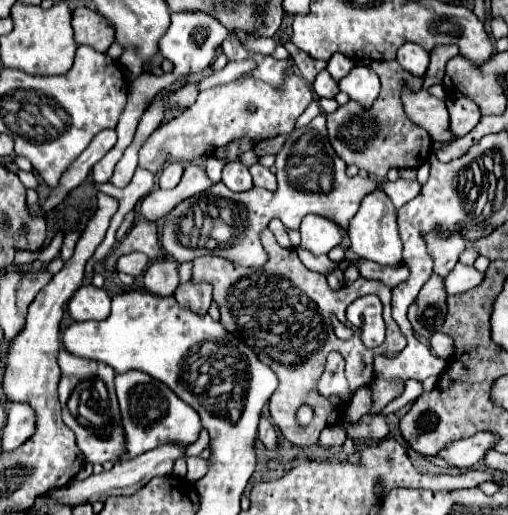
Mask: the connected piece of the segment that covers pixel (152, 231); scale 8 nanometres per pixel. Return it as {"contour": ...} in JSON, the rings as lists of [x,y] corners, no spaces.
{"contour":[[[137,220],[131,230],[127,232],[127,236],[123,238],[123,242],[119,244],[117,252],[113,252],[111,256],[105,259],[105,267],[108,271],[116,270],[117,258],[121,254],[131,254],[131,252],[143,252],[147,254],[151,260],[161,258],[161,234],[159,234],[159,226],[155,222],[149,220]]]}

